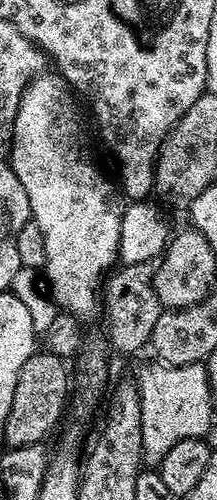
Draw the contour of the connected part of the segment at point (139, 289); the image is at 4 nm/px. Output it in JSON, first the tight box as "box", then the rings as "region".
{"box":[106,262,165,351],"region":[[[150,262],[124,263],[106,280],[107,335],[119,351],[139,351],[151,342],[153,325],[157,325],[157,317],[165,310],[157,297],[157,289],[153,289],[154,272]]]}

